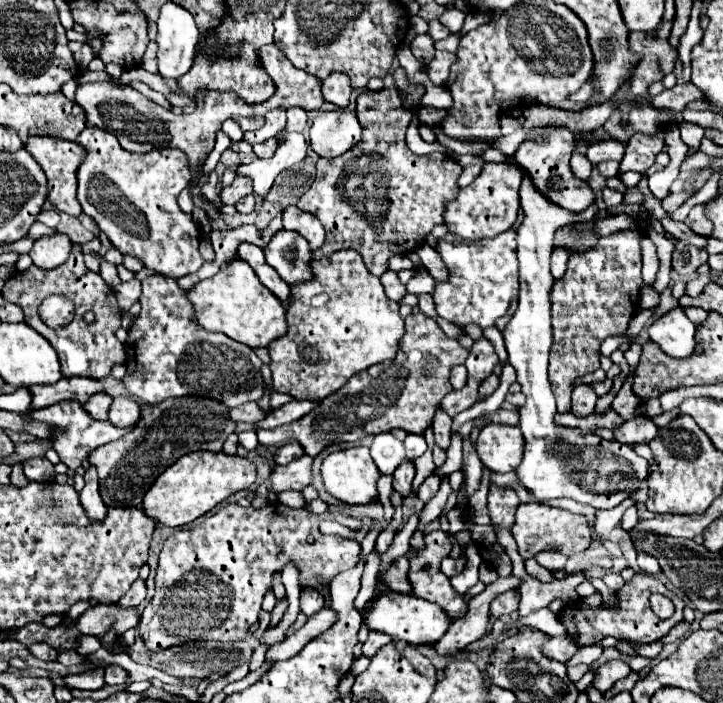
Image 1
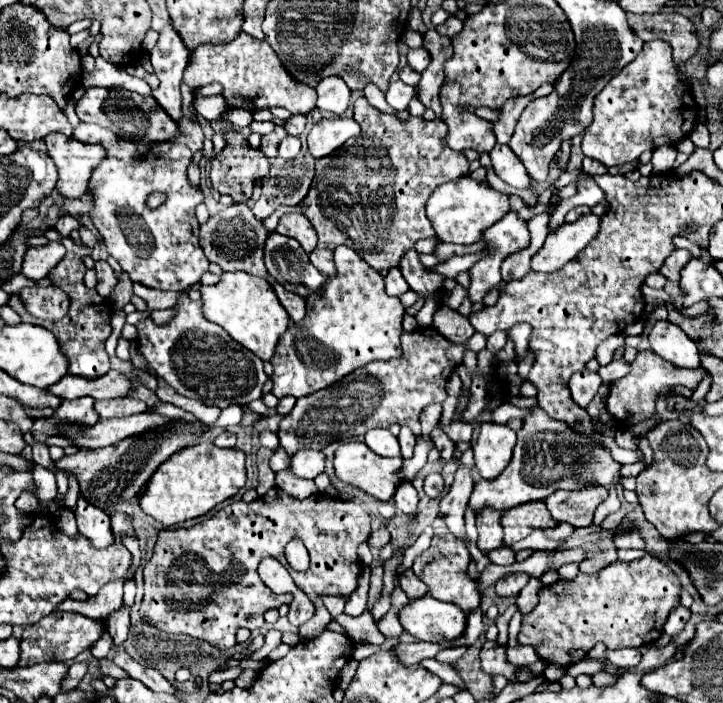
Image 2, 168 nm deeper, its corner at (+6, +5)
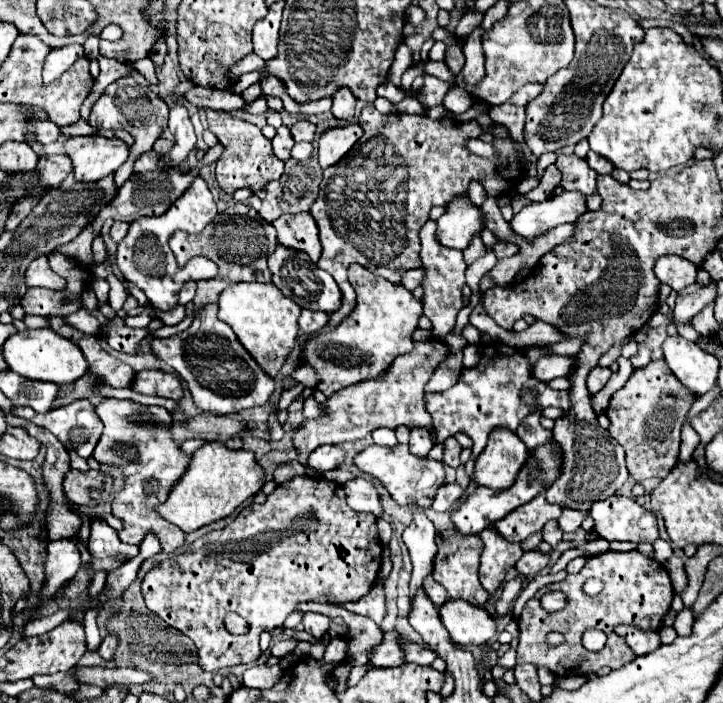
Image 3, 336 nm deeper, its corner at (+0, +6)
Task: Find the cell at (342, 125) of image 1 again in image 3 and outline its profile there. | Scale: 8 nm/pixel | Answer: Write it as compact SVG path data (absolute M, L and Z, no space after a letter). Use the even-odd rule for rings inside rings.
M346 124L340 128L330 128L320 136L318 144L318 160L322 168L334 166L340 162L340 158L346 156L346 152L360 140L362 128L360 124Z

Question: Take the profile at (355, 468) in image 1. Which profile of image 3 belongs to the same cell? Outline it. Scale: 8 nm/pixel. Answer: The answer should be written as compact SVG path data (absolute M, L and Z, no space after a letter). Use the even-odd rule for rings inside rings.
M398 444L394 448L384 448L384 446L368 446L354 458L356 466L372 476L376 476L386 490L392 494L392 498L400 506L418 506L418 508L430 508L436 490L444 482L444 464L438 460L430 458L418 458L410 454L406 444Z

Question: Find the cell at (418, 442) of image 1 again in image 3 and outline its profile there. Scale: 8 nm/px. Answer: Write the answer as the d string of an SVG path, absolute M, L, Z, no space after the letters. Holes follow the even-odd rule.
M412 428L410 430L410 452L414 456L428 456L428 452L432 450L434 442L430 438L430 432L426 428Z

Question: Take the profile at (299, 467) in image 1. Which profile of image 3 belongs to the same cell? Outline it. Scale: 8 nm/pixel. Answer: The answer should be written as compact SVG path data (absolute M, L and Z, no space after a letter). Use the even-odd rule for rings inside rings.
M326 444L322 448L316 448L310 458L308 458L308 464L316 470L322 470L322 472L328 472L328 470L334 470L338 468L342 462L344 462L344 456L346 452L340 448L340 446L334 446L334 444Z

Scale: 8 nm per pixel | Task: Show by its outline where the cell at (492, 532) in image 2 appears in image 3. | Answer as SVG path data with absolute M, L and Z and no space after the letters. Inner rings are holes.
M488 526L486 532L480 532L480 538L484 540L484 552L480 562L480 582L486 588L486 592L492 596L504 582L506 574L524 554L518 544L510 544L508 540L502 540L498 532Z

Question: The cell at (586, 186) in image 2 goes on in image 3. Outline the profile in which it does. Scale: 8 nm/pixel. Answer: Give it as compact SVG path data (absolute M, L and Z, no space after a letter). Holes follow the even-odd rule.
M558 154L556 168L562 174L558 184L562 190L578 190L584 196L596 192L596 172L584 158L578 158L576 154Z

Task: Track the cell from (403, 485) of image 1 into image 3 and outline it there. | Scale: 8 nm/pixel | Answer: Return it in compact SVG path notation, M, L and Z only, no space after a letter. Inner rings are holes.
M416 510L412 524L404 530L404 544L410 552L414 570L412 570L412 588L420 588L424 578L432 572L434 568L434 556L438 552L436 548L436 530L434 524L426 518L422 510Z

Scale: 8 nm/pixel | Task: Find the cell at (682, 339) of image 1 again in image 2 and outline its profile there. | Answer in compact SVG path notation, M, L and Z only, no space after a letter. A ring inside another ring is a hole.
M656 321L650 335L648 335L650 347L654 353L658 353L662 359L678 365L678 367L698 367L698 347L696 343L680 329L676 323Z

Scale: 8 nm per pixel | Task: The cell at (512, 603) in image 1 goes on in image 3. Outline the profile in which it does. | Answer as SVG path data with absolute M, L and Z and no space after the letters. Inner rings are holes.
M530 550L530 552L524 552L524 556L518 560L516 570L522 576L534 576L534 574L542 572L548 566L548 562L550 562L548 554L542 554L538 550Z

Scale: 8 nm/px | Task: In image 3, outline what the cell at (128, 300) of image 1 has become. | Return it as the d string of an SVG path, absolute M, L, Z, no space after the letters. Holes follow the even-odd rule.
M180 304L170 311L160 311L155 309L155 312L157 317L163 320L165 325L176 325L186 317L185 306Z

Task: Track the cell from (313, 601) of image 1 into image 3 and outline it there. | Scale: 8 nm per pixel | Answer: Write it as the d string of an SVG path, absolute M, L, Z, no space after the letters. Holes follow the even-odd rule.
M306 612L304 614L304 628L306 628L308 634L312 634L316 638L322 638L328 632L328 626L330 626L330 618L328 616L314 614L314 612Z

